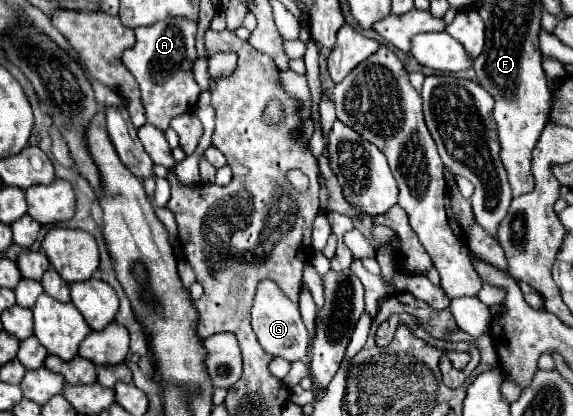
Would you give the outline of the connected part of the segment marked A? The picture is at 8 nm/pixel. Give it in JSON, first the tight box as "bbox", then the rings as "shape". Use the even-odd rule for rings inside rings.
{"bbox":[122,17,200,131],"shape":[[[170,17],[148,27],[136,27],[134,31],[136,45],[124,53],[122,61],[140,85],[148,123],[164,131],[176,115],[192,111],[200,95],[200,87],[192,75],[192,63],[196,59],[196,21],[186,17]]]}

